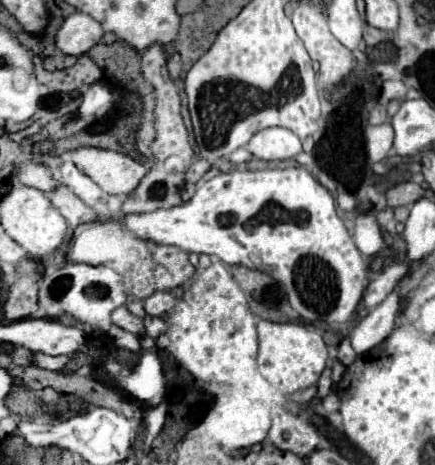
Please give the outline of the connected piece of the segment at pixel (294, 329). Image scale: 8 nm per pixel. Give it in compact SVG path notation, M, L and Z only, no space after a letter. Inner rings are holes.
M259 321L259 371L261 375L283 393L303 391L317 383L319 375L327 367L327 345L323 337L303 323L273 323L273 321Z

